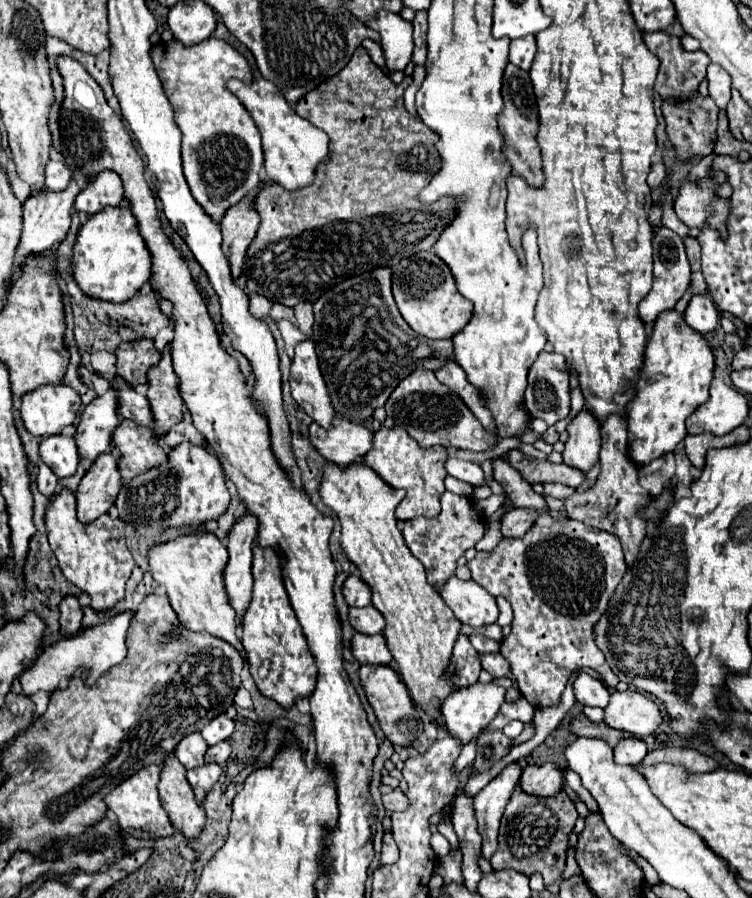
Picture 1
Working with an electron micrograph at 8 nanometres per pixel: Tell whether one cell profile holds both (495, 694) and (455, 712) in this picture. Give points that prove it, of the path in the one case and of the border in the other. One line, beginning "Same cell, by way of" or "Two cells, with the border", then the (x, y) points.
Same cell, by way of (472, 702), (457, 719)

